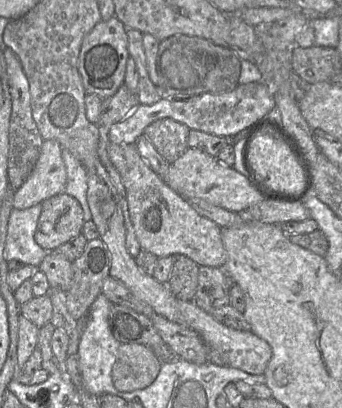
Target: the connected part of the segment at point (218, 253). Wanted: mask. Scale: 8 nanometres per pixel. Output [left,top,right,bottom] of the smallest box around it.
[106,139,226,269]

